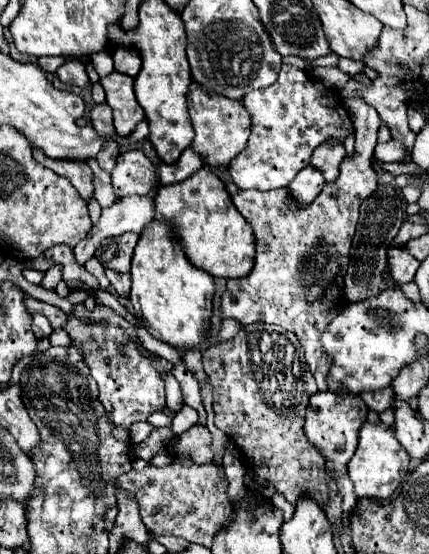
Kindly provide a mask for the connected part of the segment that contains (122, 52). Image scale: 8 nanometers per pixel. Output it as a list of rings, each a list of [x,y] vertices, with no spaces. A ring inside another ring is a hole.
[[[117,48],[113,52],[113,60],[115,60],[115,70],[127,74],[127,76],[137,76],[137,72],[141,70],[141,58],[135,50],[127,50],[127,48]]]

